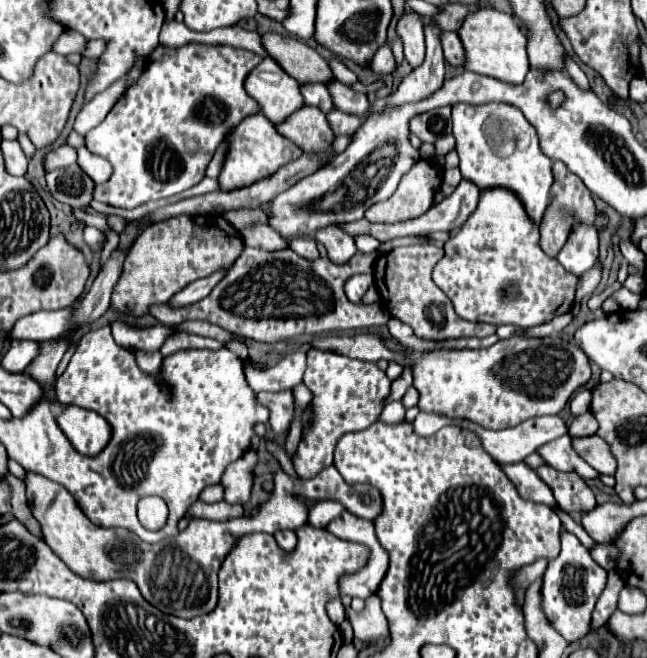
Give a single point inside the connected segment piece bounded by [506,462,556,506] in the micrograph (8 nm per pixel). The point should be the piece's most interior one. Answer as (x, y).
(529, 486)

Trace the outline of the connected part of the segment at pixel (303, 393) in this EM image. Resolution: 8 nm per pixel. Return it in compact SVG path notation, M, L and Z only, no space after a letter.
M300 384L300 388L298 388L298 386L294 388L294 400L296 400L296 404L298 404L296 408L304 408L304 406L308 406L308 404L312 402L312 398L314 398L312 392L310 392L304 384Z

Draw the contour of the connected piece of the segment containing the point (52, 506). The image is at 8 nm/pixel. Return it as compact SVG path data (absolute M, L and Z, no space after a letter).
M28 472L26 494L32 514L42 524L44 542L70 570L98 582L132 578L150 604L166 614L180 618L196 618L202 614L210 614L216 608L216 576L226 554L230 554L230 550L242 536L262 532L262 522L258 522L256 516L227 521L190 518L188 528L182 530L176 538L168 538L158 544L146 544L128 530L100 528L92 524L82 514L72 494L44 476Z

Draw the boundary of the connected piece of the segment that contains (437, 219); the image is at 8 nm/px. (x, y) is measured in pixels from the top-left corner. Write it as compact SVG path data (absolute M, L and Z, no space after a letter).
M462 180L448 198L444 198L440 204L434 204L426 214L422 214L418 218L398 222L398 224L372 224L372 222L366 222L366 218L362 218L362 220L356 220L356 222L334 224L334 226L338 226L340 230L344 230L346 234L350 234L354 238L360 236L360 234L368 234L368 236L374 236L381 243L388 242L392 238L400 238L400 236L422 236L422 234L432 234L432 232L438 232L438 230L448 230L450 232L450 230L460 228L468 220L468 216L474 212L476 204L478 204L478 196L480 196L478 186L474 186L474 182L464 182Z

